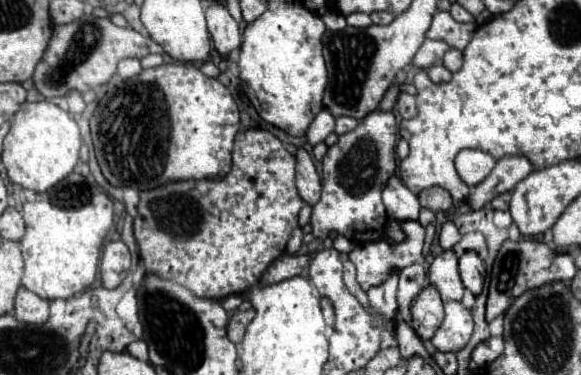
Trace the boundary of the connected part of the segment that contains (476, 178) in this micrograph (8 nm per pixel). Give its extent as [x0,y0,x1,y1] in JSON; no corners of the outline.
[455,150,495,186]

